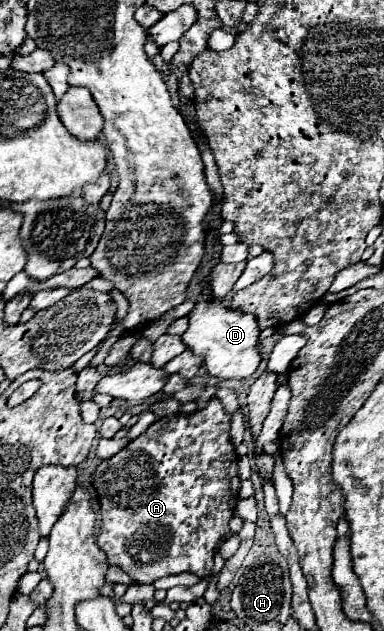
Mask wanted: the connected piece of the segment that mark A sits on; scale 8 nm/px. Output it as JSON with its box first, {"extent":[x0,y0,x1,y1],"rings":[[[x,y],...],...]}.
{"extent":[93,398,241,584],"rings":[[[213,398],[207,408],[197,414],[179,414],[157,420],[139,438],[131,440],[127,448],[97,466],[93,474],[101,518],[97,542],[107,554],[107,562],[123,568],[133,582],[153,584],[163,576],[181,572],[193,572],[201,578],[213,574],[213,558],[225,540],[225,534],[229,534],[229,520],[233,516],[233,506],[237,506],[237,494],[241,488],[235,448],[229,438],[229,420],[231,416],[223,410],[221,402]]]}

